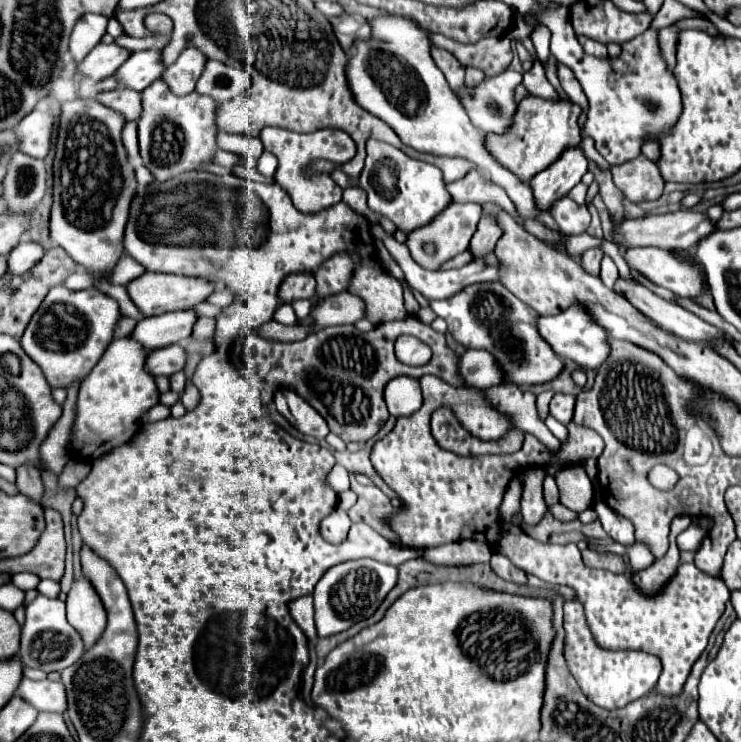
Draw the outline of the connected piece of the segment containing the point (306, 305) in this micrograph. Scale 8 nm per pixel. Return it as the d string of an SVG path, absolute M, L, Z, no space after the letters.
M296 299L290 303L296 311L296 317L298 319L304 319L308 313L310 313L310 305L312 305L312 299Z

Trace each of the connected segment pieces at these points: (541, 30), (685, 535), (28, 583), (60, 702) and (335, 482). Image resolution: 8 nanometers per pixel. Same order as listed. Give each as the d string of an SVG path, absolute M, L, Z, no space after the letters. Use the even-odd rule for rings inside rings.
M538 25L532 35L530 35L532 43L534 43L534 49L536 49L536 55L540 61L546 61L550 57L550 31L542 25Z
M692 517L690 527L678 535L678 547L680 551L696 551L704 537L706 537L706 529L700 527L698 517Z
M16 573L16 575L12 575L12 583L16 587L20 587L22 591L28 591L28 589L36 589L38 587L40 577L34 575L34 573Z
M22 679L16 695L22 697L26 703L30 703L36 711L48 711L48 713L64 713L66 711L66 691L64 685L58 681L32 681Z
M334 465L330 469L330 473L326 475L326 483L330 489L334 489L336 493L342 493L346 489L350 489L350 479L348 479L348 471L342 465Z

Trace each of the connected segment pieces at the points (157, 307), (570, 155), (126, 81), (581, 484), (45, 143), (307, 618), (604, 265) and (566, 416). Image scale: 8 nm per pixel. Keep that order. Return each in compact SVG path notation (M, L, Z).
M144 273L142 277L130 281L126 285L134 305L146 315L162 315L166 311L178 311L178 309L192 309L194 305L206 301L214 291L216 283L200 279L200 277L186 277L186 275L166 275L166 273Z
M568 147L558 161L530 181L538 205L542 205L542 209L550 209L550 201L558 201L558 197L568 195L568 191L580 183L586 171L588 159L584 157L582 147Z
M148 49L132 53L132 57L118 69L116 77L120 81L120 87L142 91L146 89L146 85L152 85L156 79L160 79L164 69L162 51Z
M582 465L566 467L554 475L556 485L560 489L560 503L574 511L582 513L586 509L592 509L594 503L594 487L592 481L586 477L586 471Z
M32 111L18 125L18 137L22 137L22 153L26 151L30 157L44 159L50 151L54 117L50 111Z
M300 597L296 601L290 603L290 613L294 617L294 621L298 623L298 627L304 631L304 635L310 641L316 641L316 627L314 627L314 605L312 605L312 597Z
M604 255L600 264L600 279L607 287L613 288L616 279L619 277L618 269L613 260Z
M556 393L554 399L550 401L550 413L566 425L566 421L572 419L574 415L574 401L576 397L574 395L566 395L566 393Z

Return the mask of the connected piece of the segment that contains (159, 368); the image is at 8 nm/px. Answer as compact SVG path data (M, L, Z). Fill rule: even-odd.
M168 345L162 349L154 349L148 355L146 369L156 377L156 375L166 375L170 377L176 371L182 371L188 361L188 353L182 345Z

